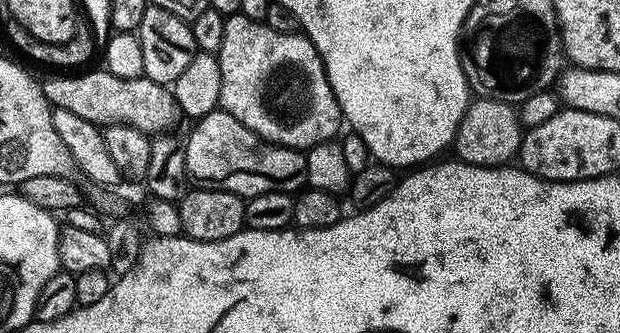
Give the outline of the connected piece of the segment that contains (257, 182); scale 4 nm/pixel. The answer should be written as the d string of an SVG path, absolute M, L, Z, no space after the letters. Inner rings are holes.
M224 109L208 112L193 123L190 135L185 135L186 173L195 183L232 192L243 200L260 196L260 192L288 192L294 194L307 185L306 156L291 146L277 146L265 142L236 116Z

